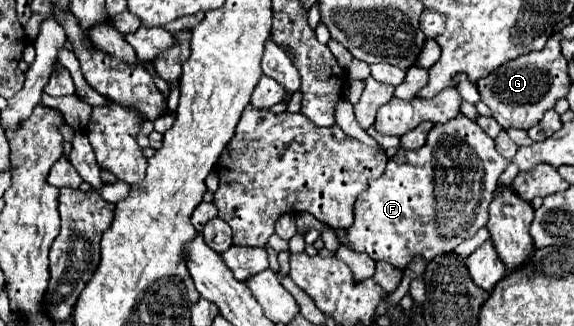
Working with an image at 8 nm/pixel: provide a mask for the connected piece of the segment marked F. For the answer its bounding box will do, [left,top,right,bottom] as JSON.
[346,113,508,269]

